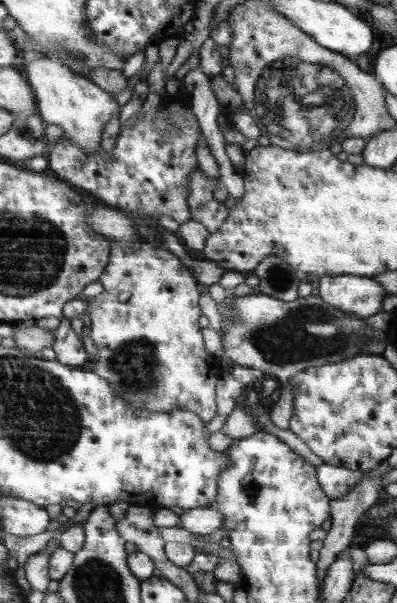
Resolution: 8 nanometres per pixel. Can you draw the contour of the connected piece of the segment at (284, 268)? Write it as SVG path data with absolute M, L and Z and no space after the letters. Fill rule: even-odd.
M274 254L263 257L251 273L259 280L255 287L257 293L283 302L297 300L297 286L300 283L297 270L282 258Z

